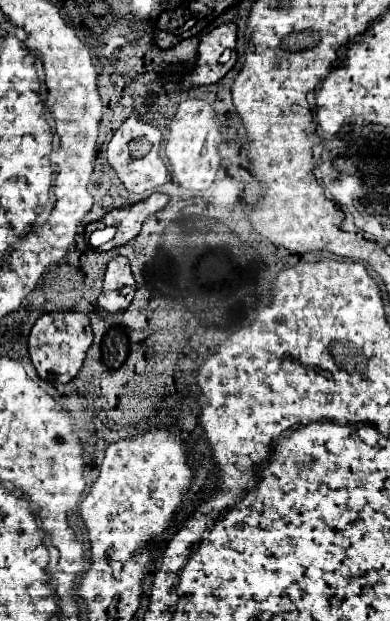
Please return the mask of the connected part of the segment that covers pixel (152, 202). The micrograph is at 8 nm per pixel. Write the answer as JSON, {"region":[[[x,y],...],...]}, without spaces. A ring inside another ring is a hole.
{"region":[[[154,192],[146,200],[142,200],[142,202],[136,202],[136,204],[126,206],[126,208],[116,208],[112,212],[108,212],[102,220],[88,224],[86,226],[86,236],[90,236],[94,230],[98,230],[102,226],[116,226],[118,228],[116,236],[112,238],[110,244],[102,246],[100,250],[108,250],[108,248],[114,248],[114,246],[122,246],[122,244],[130,242],[134,236],[138,236],[138,232],[142,228],[142,222],[148,216],[156,214],[158,210],[162,210],[168,204],[168,200],[170,200],[168,194]]]}

